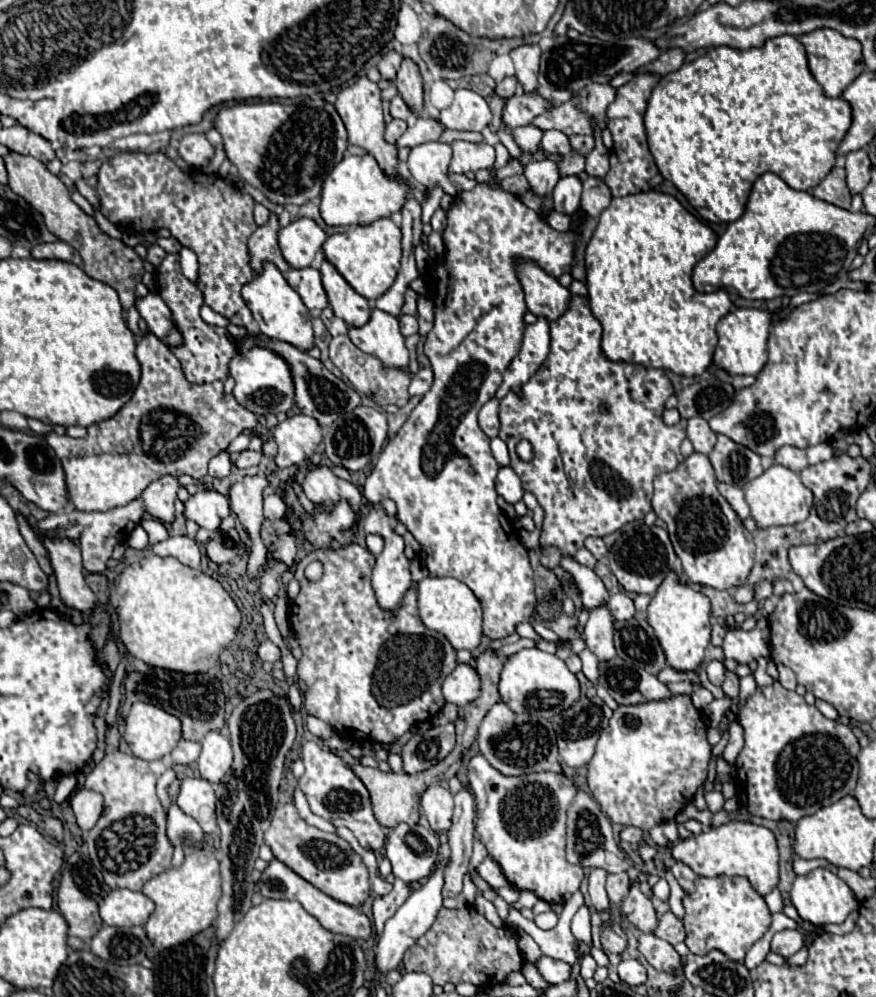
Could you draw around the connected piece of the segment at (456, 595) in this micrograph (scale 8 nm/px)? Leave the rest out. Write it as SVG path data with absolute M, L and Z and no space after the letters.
M425 578L417 584L417 592L419 592L419 616L427 628L445 634L445 638L453 644L455 650L461 648L475 650L477 646L481 646L483 610L469 586L465 586L457 578Z

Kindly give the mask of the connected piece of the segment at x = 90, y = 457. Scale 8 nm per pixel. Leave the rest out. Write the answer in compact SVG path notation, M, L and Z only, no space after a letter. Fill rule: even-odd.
M149 332L149 334L145 334L145 336L143 336L143 338L141 338L141 340L139 340L139 342L137 342L137 352L135 352L135 354L137 354L137 360L139 360L139 364L141 364L141 368L143 368L143 374L141 374L141 382L139 382L139 386L137 386L137 390L135 390L135 394L133 394L133 398L131 398L131 400L129 400L129 402L127 402L127 404L125 404L125 406L123 406L123 408L121 408L121 410L119 410L119 412L117 412L117 414L115 414L115 416L113 416L113 418L109 418L109 420L103 420L103 422L99 422L99 424L93 424L93 426L89 426L89 432L87 432L87 436L85 436L85 438L71 438L71 436L67 436L67 434L63 434L63 436L59 436L59 434L55 434L55 432L49 432L49 434L47 434L47 436L45 436L45 438L47 438L47 444L49 444L49 446L51 446L51 448L53 448L53 450L55 450L55 454L57 454L57 458L59 458L59 460L61 460L61 464L63 464L63 468L65 468L65 476L67 476L67 492L69 492L69 502L71 502L71 504L73 504L73 506L75 506L75 508L77 508L77 510L83 510L83 512L93 512L93 510L97 510L97 512L105 512L105 510L111 510L111 508L117 508L117 506L125 506L125 504L129 504L129 502L131 502L131 500L135 500L135 498L139 498L139 496L141 496L141 492L143 492L143 490L145 490L145 488L147 488L147 486L149 486L149 484L151 484L151 482L153 482L153 480L157 480L157 478L161 478L161 476L167 476L167 474L175 474L175 476L179 476L179 474L189 474L189 476L191 476L191 478L197 478L197 480L201 480L201 478L205 478L205 476L207 476L207 464L209 464L209 460L211 460L211 458L213 458L213 456L217 456L217 454L219 454L219 452L223 452L223 450L225 450L225 448L227 448L227 446L229 446L229 442L231 442L231 440L233 440L233 438L235 438L235 436L239 436L239 434L241 434L241 432L245 432L245 430L253 430L253 428L255 428L255 426L257 426L257 416L255 416L255 414L253 414L253 412L251 412L251 410L245 410L245 406L241 406L241 404L239 404L239 402L237 402L237 400L235 400L235 398L233 398L233 394L225 394L225 392L223 392L223 382L221 382L221 380L217 380L217 382L211 382L211 384L201 384L201 386L197 386L197 384L191 384L191 382L187 382L187 380L185 380L185 376L183 376L183 370L181 370L181 364L179 364L179 360L177 360L177 358L175 358L175 354L173 354L173 352L171 352L171 350L169 350L169 348L167 348L167 346L165 346L165 344L163 344L163 342L161 342L161 340L159 340L159 338L157 338L157 336L155 336L155 334L151 334L151 332ZM115 454L119 454L119 456L121 456L121 458L123 458L123 476L115 476L115 474L111 474L111 470L113 470L113 472L115 472L115 462L113 462L113 460L111 460L111 458L115 458Z

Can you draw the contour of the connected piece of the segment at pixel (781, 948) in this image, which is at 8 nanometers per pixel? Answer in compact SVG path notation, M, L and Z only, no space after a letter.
M781 930L771 940L771 952L789 958L803 946L803 934L799 930Z

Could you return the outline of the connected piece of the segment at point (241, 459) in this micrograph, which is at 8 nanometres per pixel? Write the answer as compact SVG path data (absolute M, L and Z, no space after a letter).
M245 450L237 456L235 460L235 466L237 468L249 468L249 466L257 466L261 462L261 452L251 452L251 450Z

